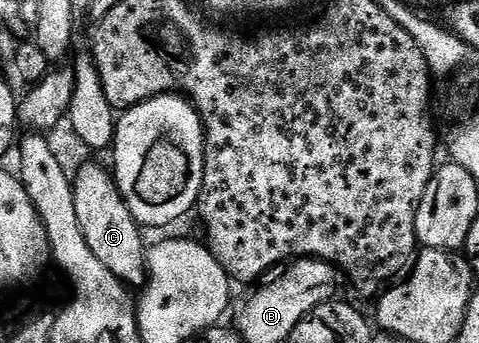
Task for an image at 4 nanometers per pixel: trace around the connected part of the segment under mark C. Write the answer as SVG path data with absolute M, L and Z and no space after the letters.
M86 164L73 177L76 218L80 218L80 230L88 250L116 274L116 278L127 286L145 285L148 279L148 244L142 241L143 229L134 221L128 210L113 175L98 164Z

